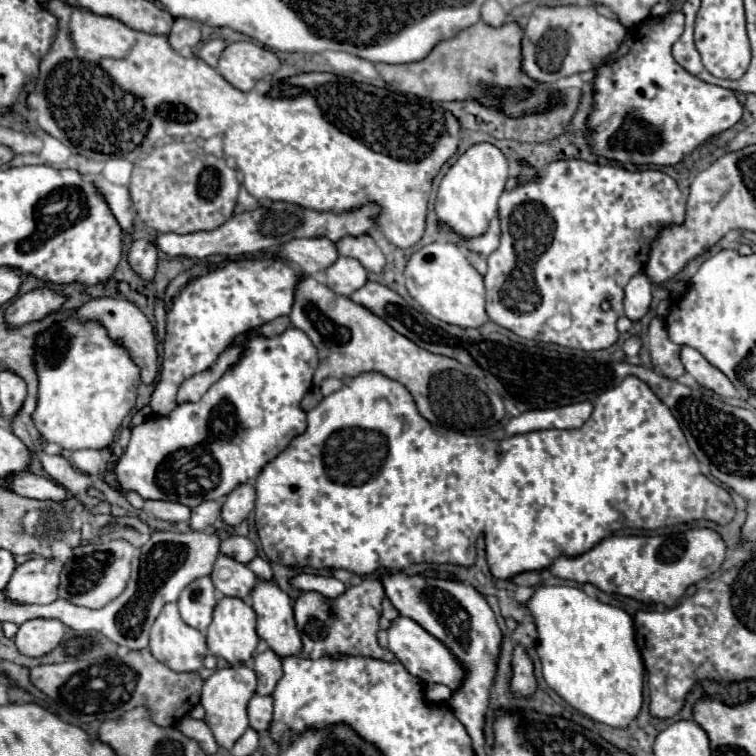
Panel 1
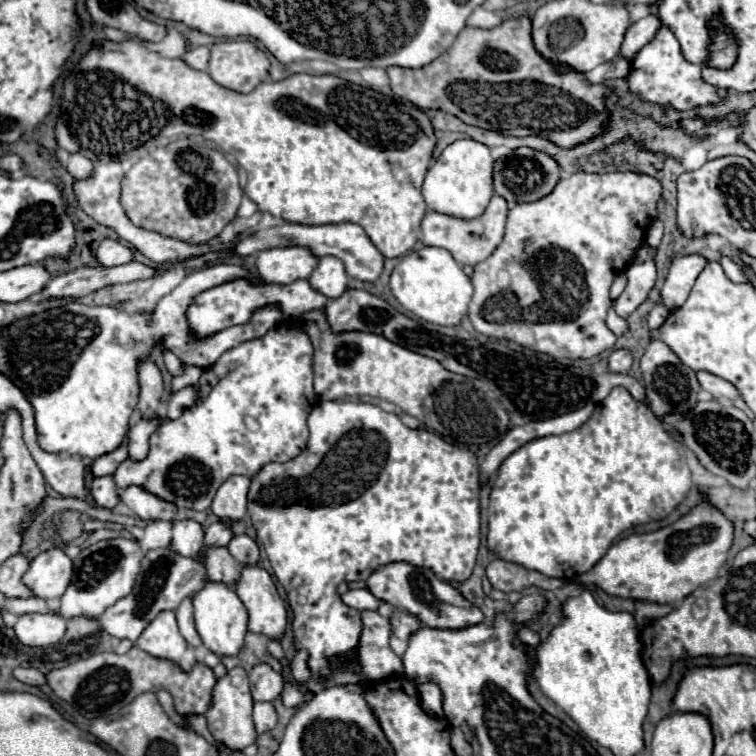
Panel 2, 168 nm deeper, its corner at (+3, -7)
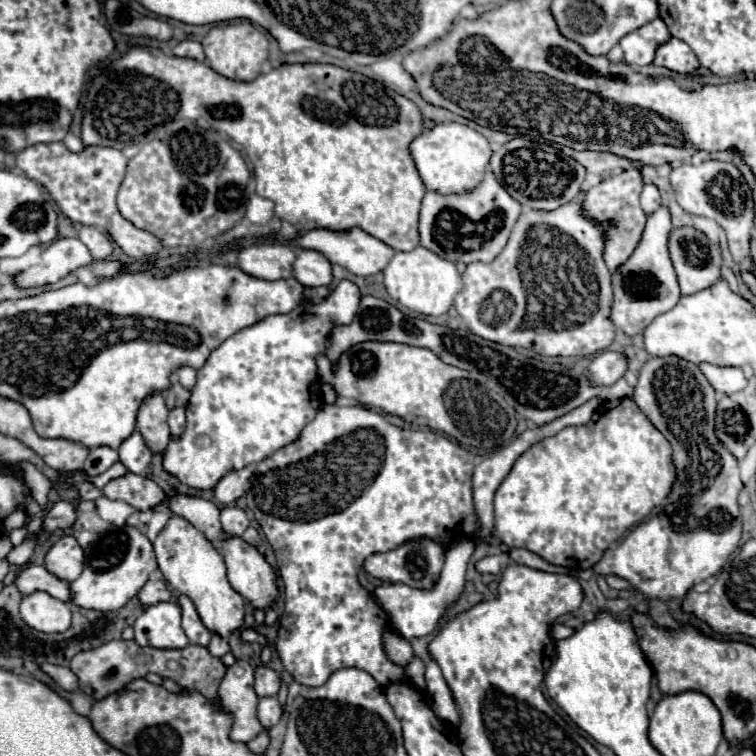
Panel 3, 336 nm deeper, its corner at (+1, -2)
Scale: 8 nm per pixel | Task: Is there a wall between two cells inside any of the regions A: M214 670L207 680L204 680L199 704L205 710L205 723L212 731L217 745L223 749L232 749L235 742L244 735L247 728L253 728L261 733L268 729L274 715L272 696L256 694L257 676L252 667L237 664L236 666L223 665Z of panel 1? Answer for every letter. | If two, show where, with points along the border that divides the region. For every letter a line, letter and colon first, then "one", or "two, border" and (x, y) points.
A: two, border (255, 693), (246, 705), (247, 719), (250, 727)

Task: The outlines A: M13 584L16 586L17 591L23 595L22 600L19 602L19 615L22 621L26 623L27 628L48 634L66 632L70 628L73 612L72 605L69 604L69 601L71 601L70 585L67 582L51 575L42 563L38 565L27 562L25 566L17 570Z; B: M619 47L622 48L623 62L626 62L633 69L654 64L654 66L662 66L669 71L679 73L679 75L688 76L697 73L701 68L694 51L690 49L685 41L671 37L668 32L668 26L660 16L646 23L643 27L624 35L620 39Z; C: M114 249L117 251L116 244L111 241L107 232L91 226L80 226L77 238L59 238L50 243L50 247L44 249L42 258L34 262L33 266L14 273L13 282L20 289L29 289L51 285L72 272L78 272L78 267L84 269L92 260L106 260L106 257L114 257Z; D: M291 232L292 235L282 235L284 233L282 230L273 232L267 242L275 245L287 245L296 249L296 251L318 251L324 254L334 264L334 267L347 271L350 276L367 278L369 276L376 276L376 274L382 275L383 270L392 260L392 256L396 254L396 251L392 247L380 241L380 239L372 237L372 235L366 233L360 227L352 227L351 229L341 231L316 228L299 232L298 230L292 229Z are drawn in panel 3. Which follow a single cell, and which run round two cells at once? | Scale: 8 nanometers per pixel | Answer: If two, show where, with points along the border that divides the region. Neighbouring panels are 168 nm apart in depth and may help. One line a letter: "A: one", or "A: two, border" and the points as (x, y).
A: two, border (23, 596), (31, 594), (36, 590), (41, 590), (55, 598), (68, 602)
B: two, border (670, 38), (656, 46), (652, 60), (653, 63)
C: two, border (78, 236), (87, 248), (93, 259)
D: one

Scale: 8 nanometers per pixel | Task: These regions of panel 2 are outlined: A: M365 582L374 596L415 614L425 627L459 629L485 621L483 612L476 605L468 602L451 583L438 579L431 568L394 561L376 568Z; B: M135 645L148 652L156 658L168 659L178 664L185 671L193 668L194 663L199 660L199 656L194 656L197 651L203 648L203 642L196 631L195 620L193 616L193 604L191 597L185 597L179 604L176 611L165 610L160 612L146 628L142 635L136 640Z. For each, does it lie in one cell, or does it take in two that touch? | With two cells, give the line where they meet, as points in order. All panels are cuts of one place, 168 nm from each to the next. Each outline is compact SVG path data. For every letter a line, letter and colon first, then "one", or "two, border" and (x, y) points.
A: one
B: two, border (175, 611), (175, 620), (179, 633), (196, 651)

